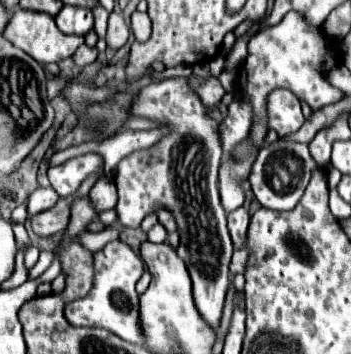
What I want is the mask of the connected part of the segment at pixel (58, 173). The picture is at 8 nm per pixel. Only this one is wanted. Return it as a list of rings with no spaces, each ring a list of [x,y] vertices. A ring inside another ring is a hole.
[[[82,154],[66,160],[60,166],[52,166],[48,170],[48,178],[58,196],[66,198],[76,194],[80,184],[92,174],[102,170],[102,158],[98,154]]]

